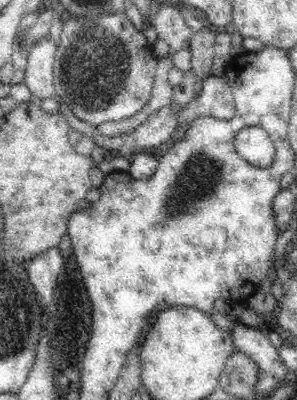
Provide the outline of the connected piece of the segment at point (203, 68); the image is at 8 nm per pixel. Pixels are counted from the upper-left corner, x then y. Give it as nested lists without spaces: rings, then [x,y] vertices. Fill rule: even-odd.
[[[206,24],[200,32],[194,32],[189,44],[191,52],[191,72],[198,78],[204,79],[212,75],[212,59],[214,58],[215,35],[212,26]]]

